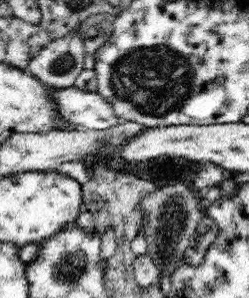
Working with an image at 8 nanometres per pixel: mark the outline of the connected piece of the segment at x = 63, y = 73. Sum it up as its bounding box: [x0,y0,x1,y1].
[26,34,84,87]

